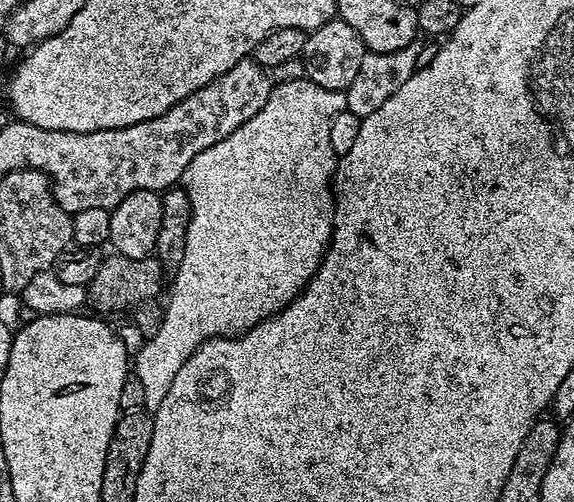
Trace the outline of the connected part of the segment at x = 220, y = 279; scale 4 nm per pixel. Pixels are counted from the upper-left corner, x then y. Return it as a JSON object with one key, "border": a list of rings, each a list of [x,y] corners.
{"border":[[[304,78],[299,80],[285,81],[284,83],[275,83],[269,93],[269,101],[265,101],[265,105],[253,117],[249,117],[249,121],[245,121],[245,125],[241,125],[241,129],[233,129],[233,133],[229,133],[229,137],[225,137],[221,141],[217,141],[217,145],[209,145],[209,149],[205,149],[201,153],[197,153],[197,157],[193,157],[193,161],[189,161],[189,165],[183,170],[183,178],[181,180],[182,190],[187,192],[189,197],[189,205],[191,206],[191,220],[189,221],[189,237],[185,237],[185,257],[181,257],[181,265],[173,272],[172,281],[169,283],[169,291],[171,287],[171,300],[166,300],[165,310],[163,313],[163,324],[161,329],[157,329],[157,333],[152,339],[144,340],[141,329],[137,329],[133,325],[127,325],[124,331],[121,331],[121,338],[125,349],[133,355],[133,377],[137,381],[141,381],[145,392],[145,408],[148,412],[154,413],[155,410],[161,405],[161,401],[165,401],[165,393],[169,393],[169,385],[173,385],[173,377],[177,377],[177,373],[181,369],[181,365],[185,365],[185,361],[189,361],[189,357],[195,352],[202,343],[207,342],[209,339],[218,339],[220,337],[230,337],[232,335],[242,335],[244,331],[248,331],[251,327],[256,327],[261,321],[265,321],[269,316],[276,315],[278,311],[283,310],[303,292],[307,282],[315,275],[323,255],[327,252],[327,246],[331,243],[331,230],[333,229],[333,217],[335,216],[335,196],[333,194],[333,180],[335,178],[335,168],[337,166],[337,150],[331,144],[331,122],[335,119],[335,114],[347,111],[347,92],[334,91],[333,89],[321,89],[321,85],[317,85],[312,79]]]}

